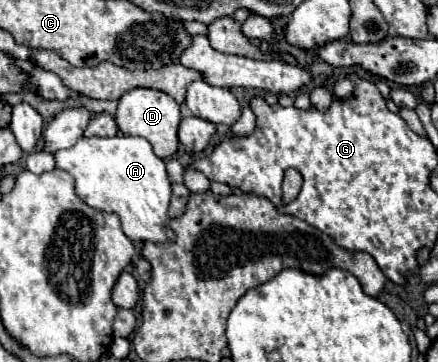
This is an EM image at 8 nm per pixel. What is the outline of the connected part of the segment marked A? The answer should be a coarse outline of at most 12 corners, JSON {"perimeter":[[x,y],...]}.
{"perimeter":[[144,137],[56,151],[86,205],[166,243],[172,183]]}

